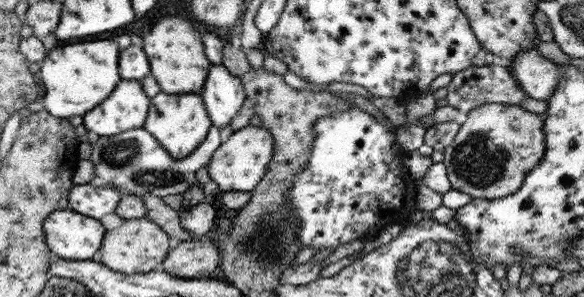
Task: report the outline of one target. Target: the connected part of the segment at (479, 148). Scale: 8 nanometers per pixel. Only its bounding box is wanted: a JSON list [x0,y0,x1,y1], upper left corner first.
[444,103,545,199]

